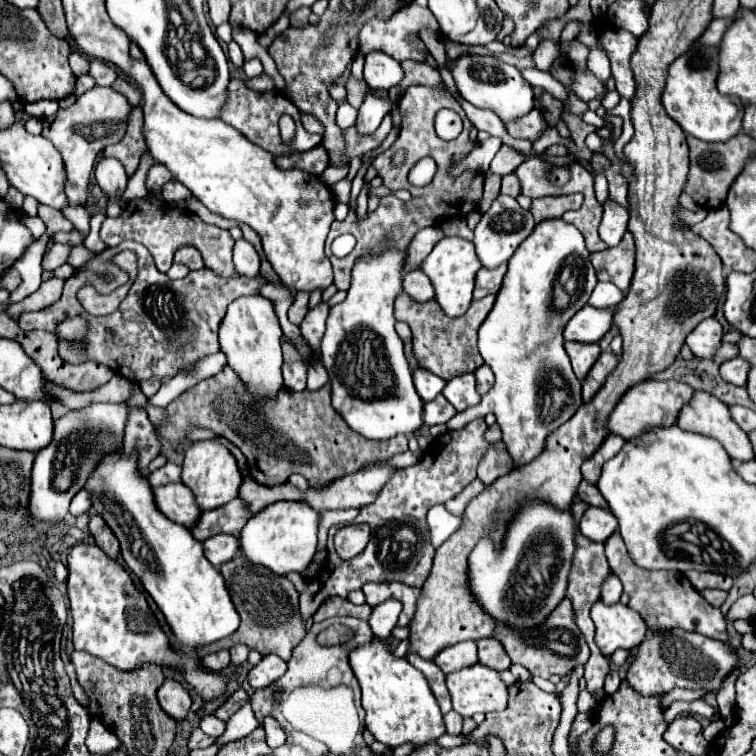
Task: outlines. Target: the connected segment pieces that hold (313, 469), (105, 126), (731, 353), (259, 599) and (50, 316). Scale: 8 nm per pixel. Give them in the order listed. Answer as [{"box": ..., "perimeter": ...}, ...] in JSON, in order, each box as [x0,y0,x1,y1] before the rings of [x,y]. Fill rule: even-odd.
[{"box":[157,366,407,488],"perimeter":[[[229,366],[177,396],[167,406],[167,412],[167,426],[157,428],[161,438],[181,442],[185,440],[189,426],[211,428],[241,448],[247,458],[249,476],[265,486],[283,484],[291,474],[299,472],[307,478],[309,488],[323,488],[341,476],[407,452],[405,434],[397,434],[387,440],[369,440],[353,432],[331,406],[329,384],[317,392],[289,392],[283,388],[275,398],[265,400],[263,404],[253,404],[247,398],[239,376]]]},{"box":[43,86,131,206],"perimeter":[[[95,86],[85,94],[81,94],[71,108],[59,110],[53,116],[53,120],[47,118],[43,122],[43,136],[53,142],[53,146],[61,152],[61,158],[65,162],[65,170],[67,170],[65,192],[71,206],[83,206],[87,202],[89,196],[87,184],[95,158],[105,146],[117,144],[125,136],[129,114],[131,114],[131,106],[123,94],[115,92],[113,88]]]},{"box":[715,344,737,362],"perimeter":[[[723,344],[723,346],[719,348],[715,360],[717,360],[717,362],[727,362],[727,360],[731,360],[731,358],[735,358],[735,356],[737,356],[737,346],[735,346],[735,344]]]},{"box":[197,554,305,660],"perimeter":[[[243,554],[225,562],[221,566],[221,574],[225,578],[231,600],[241,616],[241,626],[229,638],[197,648],[198,657],[203,658],[211,652],[220,651],[221,648],[233,648],[235,644],[247,644],[263,656],[277,654],[283,660],[289,660],[291,650],[305,638],[305,620],[299,614],[299,594],[295,586],[285,576],[265,570],[265,566],[253,566],[253,562],[245,562]]]},{"box":[19,240,267,382],"perimeter":[[[125,240],[115,248],[107,248],[105,252],[97,254],[97,258],[83,268],[79,268],[77,276],[69,278],[63,288],[61,300],[55,304],[39,310],[39,312],[25,312],[19,318],[19,328],[23,330],[47,330],[55,332],[57,322],[61,322],[65,316],[83,316],[89,320],[89,334],[85,340],[85,352],[79,350],[77,346],[61,344],[59,346],[59,356],[69,362],[69,364],[81,364],[85,360],[95,360],[99,364],[115,364],[115,372],[125,376],[127,380],[135,382],[145,382],[145,380],[157,380],[169,376],[173,378],[179,372],[191,370],[193,364],[209,354],[219,352],[219,340],[217,340],[217,330],[219,324],[227,312],[227,306],[239,298],[239,296],[251,296],[259,294],[261,286],[267,284],[263,276],[237,276],[237,278],[217,278],[213,270],[201,268],[195,272],[189,272],[183,280],[169,280],[167,274],[159,272],[155,268],[153,256],[145,246],[133,240]],[[123,250],[133,250],[139,256],[139,274],[135,284],[131,286],[127,298],[121,302],[119,310],[111,316],[91,316],[87,310],[81,308],[81,302],[77,300],[77,290],[85,286],[85,282],[91,282],[91,266],[107,266],[111,262],[111,256],[123,252]],[[123,316],[131,318],[131,324],[139,322],[139,332],[129,332],[133,330],[123,326]]]}]

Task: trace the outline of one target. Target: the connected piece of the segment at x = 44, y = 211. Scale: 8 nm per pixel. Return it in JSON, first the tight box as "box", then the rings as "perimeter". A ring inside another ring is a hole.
{"box":[39,206,75,236],"perimeter":[[[39,206],[39,212],[41,212],[41,220],[47,226],[47,232],[45,232],[47,236],[57,234],[57,232],[73,232],[75,230],[71,220],[67,220],[63,212],[49,208],[49,206]]]}

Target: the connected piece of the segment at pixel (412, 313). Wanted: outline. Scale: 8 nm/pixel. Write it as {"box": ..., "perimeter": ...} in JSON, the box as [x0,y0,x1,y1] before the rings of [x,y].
{"box":[395,294,493,380],"perimeter":[[[399,294],[395,300],[395,318],[409,324],[413,332],[413,352],[417,362],[443,380],[449,380],[453,378],[453,374],[475,372],[483,364],[483,358],[477,350],[477,330],[491,312],[493,302],[493,294],[485,296],[483,300],[473,300],[471,308],[463,316],[447,318],[435,300],[427,304],[417,304],[407,294]]]}

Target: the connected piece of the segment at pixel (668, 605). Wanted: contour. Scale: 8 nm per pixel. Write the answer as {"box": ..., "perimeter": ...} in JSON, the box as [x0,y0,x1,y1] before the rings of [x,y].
{"box":[605,532,727,640],"perimeter":[[[614,532],[605,542],[605,554],[611,570],[621,578],[625,594],[629,594],[629,606],[641,614],[651,630],[681,628],[687,632],[699,632],[703,636],[723,640],[727,638],[727,620],[719,608],[705,602],[705,598],[691,586],[681,572],[649,572],[633,566],[621,534]]]}

